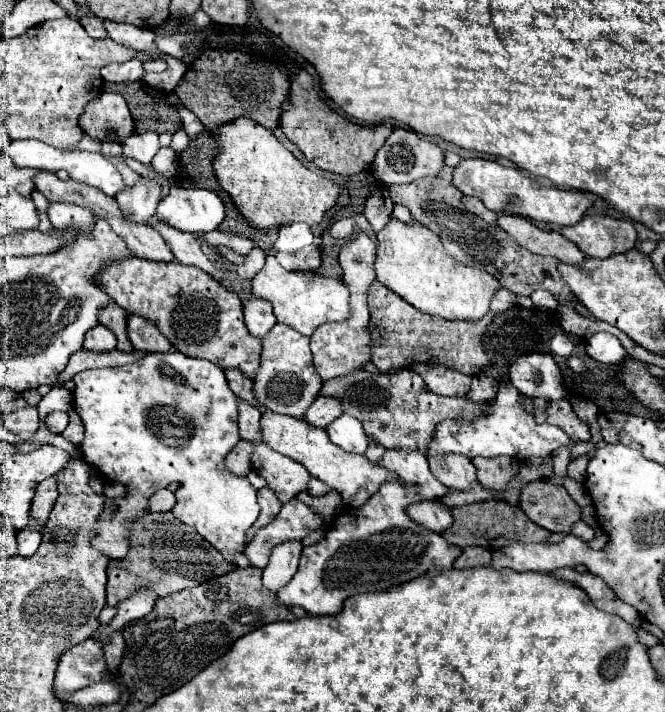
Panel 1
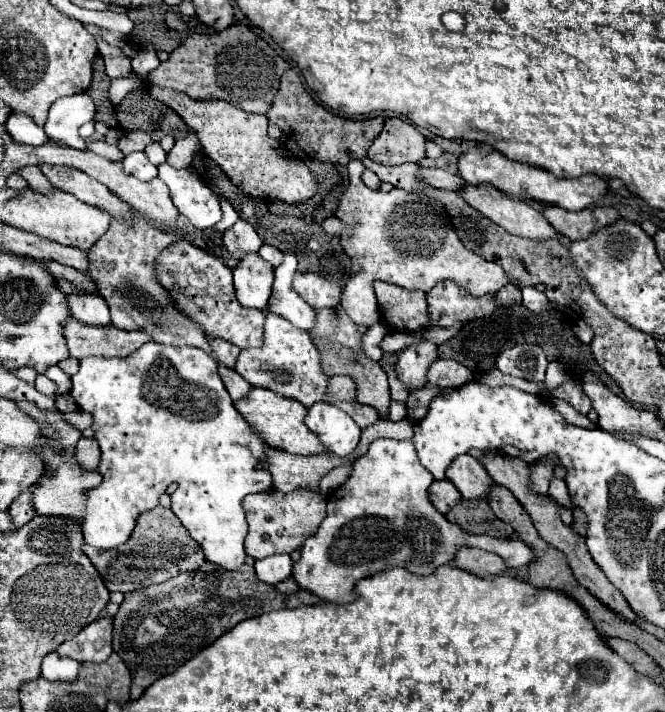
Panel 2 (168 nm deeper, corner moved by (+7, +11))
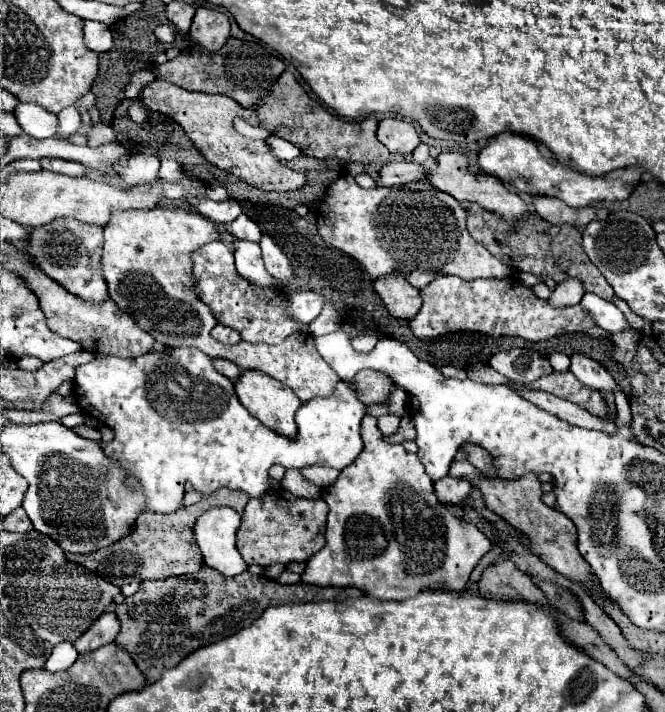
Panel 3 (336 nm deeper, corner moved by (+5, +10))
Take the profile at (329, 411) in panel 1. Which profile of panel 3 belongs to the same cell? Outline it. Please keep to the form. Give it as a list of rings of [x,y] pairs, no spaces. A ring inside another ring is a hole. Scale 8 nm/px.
[[[360,370],[352,382],[354,382],[354,390],[356,390],[358,398],[366,406],[382,404],[394,388],[392,378],[384,372],[376,372],[376,370]]]

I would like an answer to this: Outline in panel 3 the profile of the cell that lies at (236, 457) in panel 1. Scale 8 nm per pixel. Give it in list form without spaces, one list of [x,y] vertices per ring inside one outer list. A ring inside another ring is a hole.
[[[244,370],[240,374],[240,378],[234,382],[234,388],[236,388],[238,400],[242,402],[242,406],[254,418],[258,418],[266,428],[270,428],[270,430],[274,430],[274,432],[278,432],[282,436],[288,436],[288,438],[294,438],[296,436],[294,414],[296,414],[296,410],[300,408],[302,402],[292,394],[292,390],[288,386],[284,386],[282,382],[266,376],[260,370]]]

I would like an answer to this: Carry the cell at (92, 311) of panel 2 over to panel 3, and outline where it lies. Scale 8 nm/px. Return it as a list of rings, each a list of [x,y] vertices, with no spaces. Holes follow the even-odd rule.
[[[56,218],[46,226],[30,228],[30,234],[26,238],[26,250],[36,260],[40,270],[60,282],[64,288],[68,288],[72,294],[102,302],[108,298],[106,280],[102,276],[102,242],[104,242],[104,228],[96,224],[84,224],[74,218]]]

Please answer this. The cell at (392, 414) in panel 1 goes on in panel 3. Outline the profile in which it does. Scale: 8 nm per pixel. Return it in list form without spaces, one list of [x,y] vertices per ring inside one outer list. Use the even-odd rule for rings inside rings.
[[[510,274],[510,278],[488,278],[472,282],[456,276],[440,276],[420,290],[420,298],[422,308],[410,320],[410,328],[418,338],[434,338],[458,330],[482,332],[488,336],[520,336],[530,342],[548,340],[556,334],[568,332],[580,332],[594,338],[610,338],[606,330],[596,326],[588,310],[582,306],[550,306],[546,300],[540,300],[532,288],[526,288],[518,274]]]

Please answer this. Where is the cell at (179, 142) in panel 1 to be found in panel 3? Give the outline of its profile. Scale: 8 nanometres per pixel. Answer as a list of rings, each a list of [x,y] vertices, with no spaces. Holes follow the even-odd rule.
[[[164,160],[162,162],[162,168],[160,168],[160,178],[164,178],[164,180],[168,180],[168,182],[172,182],[172,184],[178,184],[180,182],[180,178],[182,178],[182,168],[176,164],[176,162],[172,162],[172,160]]]

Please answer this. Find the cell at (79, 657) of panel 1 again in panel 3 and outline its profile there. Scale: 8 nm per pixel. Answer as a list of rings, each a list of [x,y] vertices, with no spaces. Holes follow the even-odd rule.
[[[106,610],[76,642],[76,650],[82,654],[82,652],[88,652],[88,650],[96,650],[104,644],[110,644],[114,642],[114,638],[118,636],[120,632],[120,622],[116,618],[116,614],[112,610]]]

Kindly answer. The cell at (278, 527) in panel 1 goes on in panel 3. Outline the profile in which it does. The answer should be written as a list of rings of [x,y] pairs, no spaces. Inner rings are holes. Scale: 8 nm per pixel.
[[[270,488],[262,496],[250,498],[240,528],[236,532],[236,546],[246,564],[270,566],[276,562],[306,562],[324,546],[328,504],[322,498],[298,498],[282,488]]]

